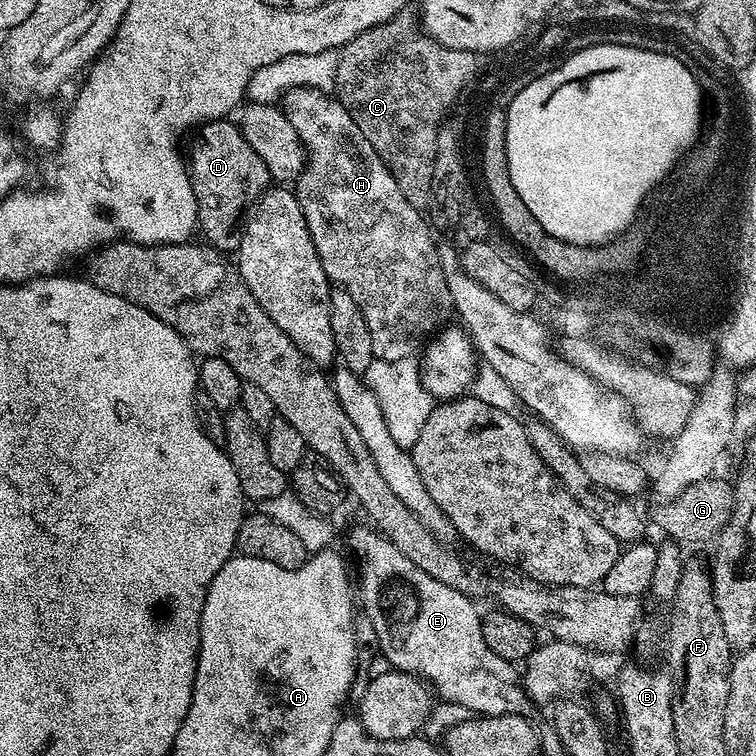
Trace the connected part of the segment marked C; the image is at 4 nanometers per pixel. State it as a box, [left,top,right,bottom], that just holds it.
[334,10,481,210]

